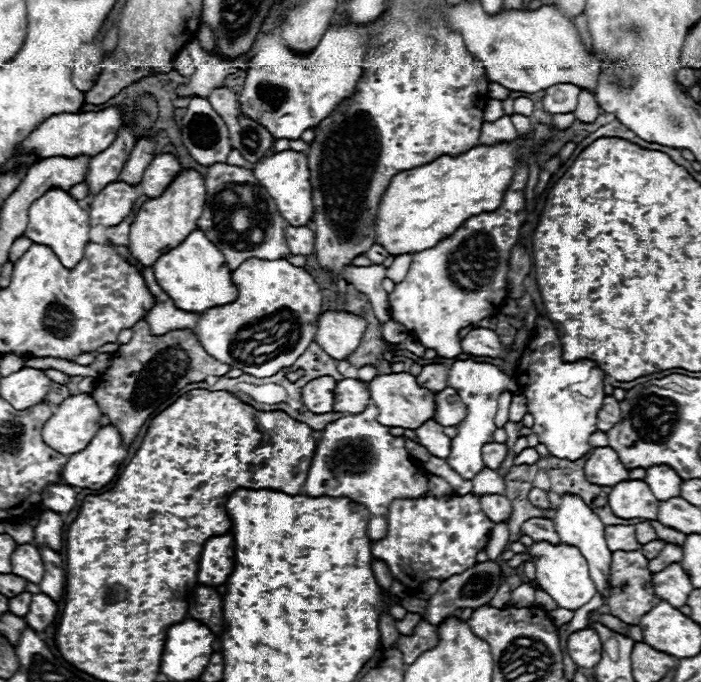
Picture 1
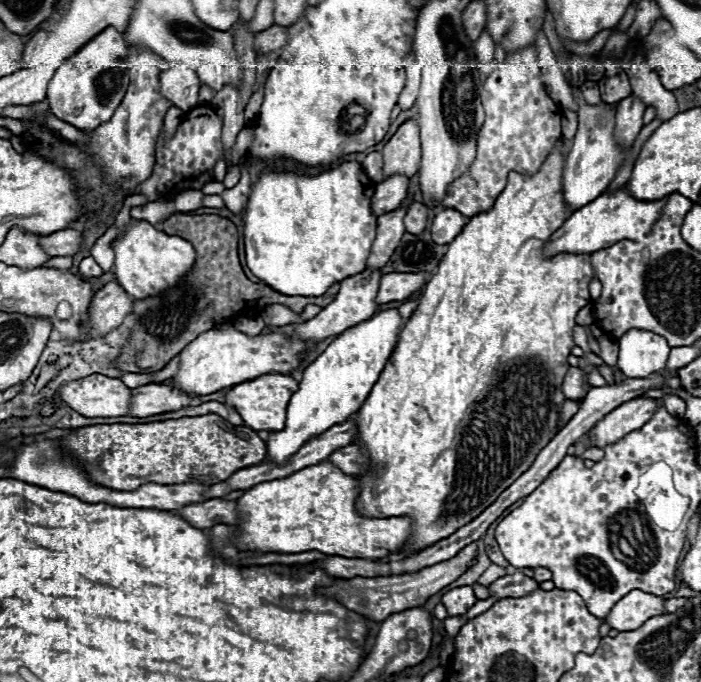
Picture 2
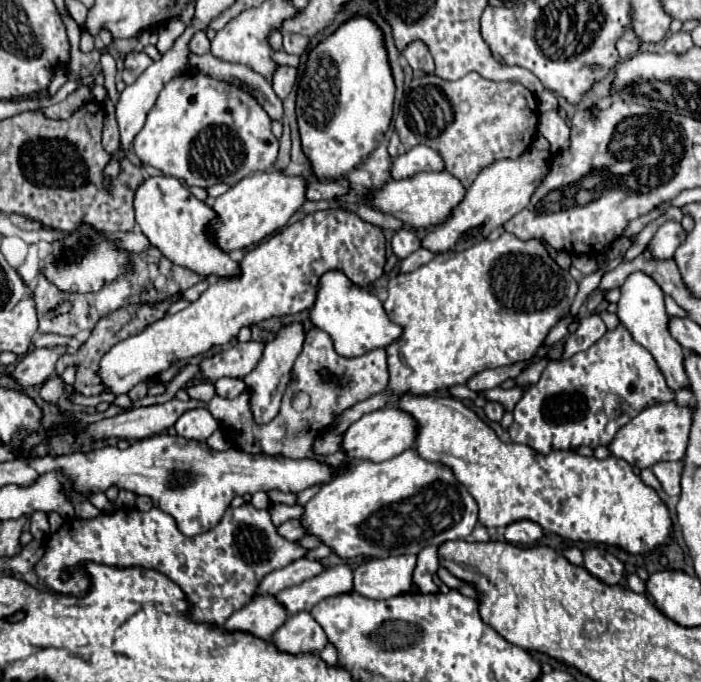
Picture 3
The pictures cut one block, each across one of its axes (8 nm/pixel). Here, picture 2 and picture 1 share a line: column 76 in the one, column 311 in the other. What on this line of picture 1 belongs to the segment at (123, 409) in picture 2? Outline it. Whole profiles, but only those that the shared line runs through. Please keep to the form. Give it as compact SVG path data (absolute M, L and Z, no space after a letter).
M320 376L310 380L302 388L302 402L304 406L314 414L326 414L332 412L334 406L334 386L336 380L330 376Z

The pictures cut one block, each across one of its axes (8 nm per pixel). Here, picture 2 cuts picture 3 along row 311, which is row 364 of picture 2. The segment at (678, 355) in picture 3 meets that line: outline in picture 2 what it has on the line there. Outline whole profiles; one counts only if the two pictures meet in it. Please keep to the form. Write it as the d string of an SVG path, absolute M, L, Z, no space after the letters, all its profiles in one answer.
M628 330L618 338L618 368L626 378L648 378L666 368L670 346L650 330Z

